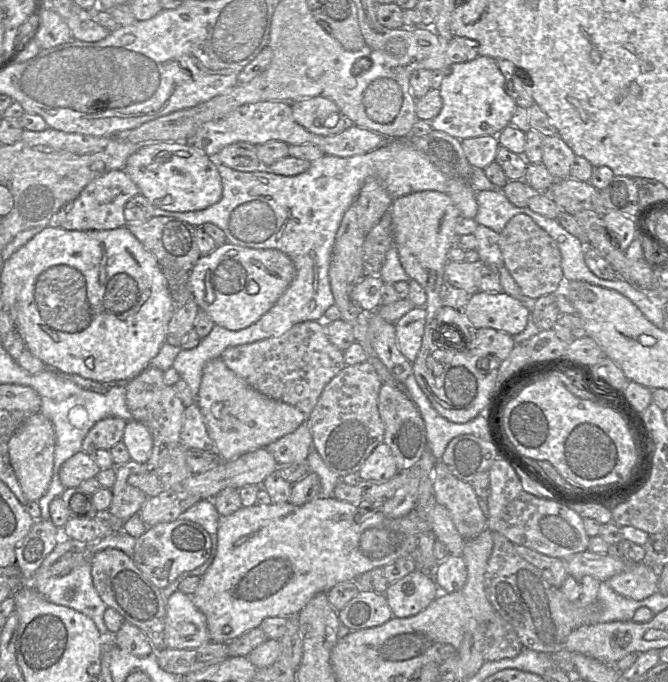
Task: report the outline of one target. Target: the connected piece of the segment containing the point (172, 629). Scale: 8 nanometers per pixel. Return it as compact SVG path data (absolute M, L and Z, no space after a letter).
M177 590L167 599L163 641L164 647L173 649L194 649L210 642L206 616L193 604L190 595Z

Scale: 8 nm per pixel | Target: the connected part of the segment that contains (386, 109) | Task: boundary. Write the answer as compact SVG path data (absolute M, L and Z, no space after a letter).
M388 77L375 79L363 92L363 104L368 118L380 124L392 122L402 102L398 82Z

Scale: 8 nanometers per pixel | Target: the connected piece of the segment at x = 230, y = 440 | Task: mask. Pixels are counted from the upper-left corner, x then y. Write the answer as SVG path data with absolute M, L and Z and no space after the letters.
M220 357L205 365L196 403L213 441L214 451L223 462L231 461L246 452L265 448L295 431L307 418L297 407L274 400L252 388L230 370Z

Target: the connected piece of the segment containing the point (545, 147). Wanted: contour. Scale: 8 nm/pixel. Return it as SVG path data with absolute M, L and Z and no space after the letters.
M545 136L542 139L542 164L556 178L570 177L570 168L576 155L559 136Z

